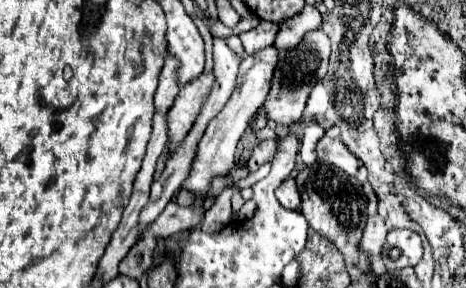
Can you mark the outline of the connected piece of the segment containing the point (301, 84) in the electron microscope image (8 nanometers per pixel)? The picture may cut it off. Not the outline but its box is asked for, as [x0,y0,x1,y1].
[263,30,329,128]

